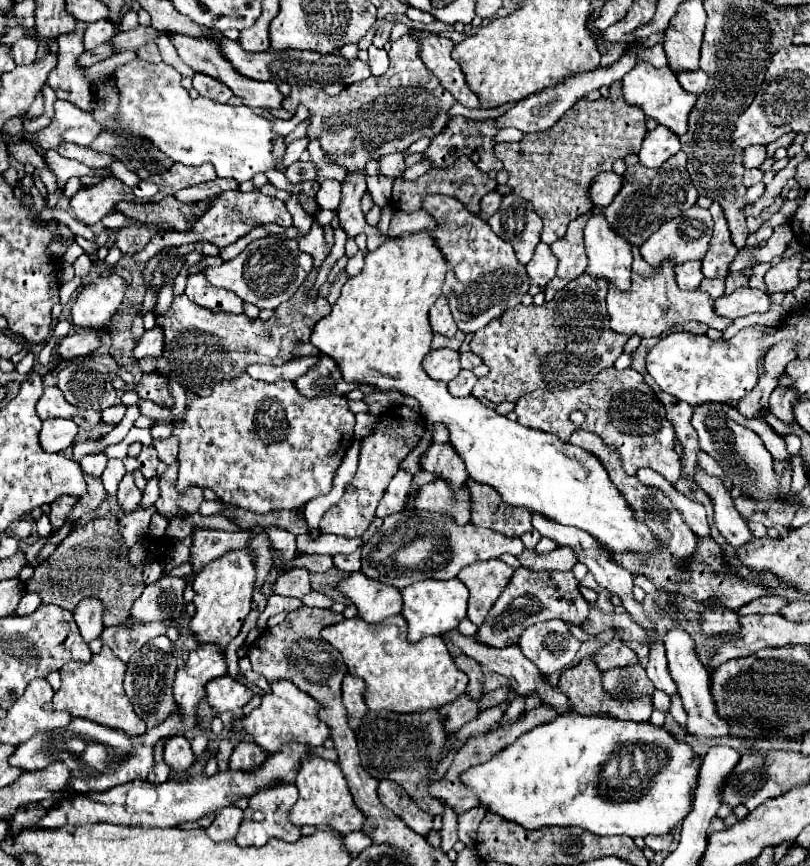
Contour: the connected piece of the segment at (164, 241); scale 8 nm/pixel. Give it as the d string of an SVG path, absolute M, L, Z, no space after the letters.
M238 189L236 191L228 191L228 193L222 193L222 197L216 201L216 207L210 207L210 211L204 215L204 231L186 231L186 233L172 231L168 235L156 233L146 243L144 251L138 251L132 257L138 263L146 263L150 257L160 253L160 249L164 249L164 247L184 245L184 243L194 243L194 241L208 241L208 243L212 243L216 247L226 247L226 245L234 243L238 237L242 237L246 231L250 231L254 227L254 223L278 223L278 225L283 227L291 227L292 215L288 213L284 201L278 201L274 197L266 197L258 189L250 191L250 193L242 193Z

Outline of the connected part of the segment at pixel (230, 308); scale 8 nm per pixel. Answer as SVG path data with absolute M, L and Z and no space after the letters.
M202 273L188 277L186 295L192 303L196 303L204 309L210 309L210 311L226 311L232 315L244 313L244 303L238 295L232 295L230 291L210 285Z

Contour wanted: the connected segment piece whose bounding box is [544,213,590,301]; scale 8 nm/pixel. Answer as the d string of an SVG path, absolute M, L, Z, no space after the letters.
M590 213L576 217L568 225L564 239L558 239L550 245L550 249L554 251L554 255L558 257L560 263L558 263L556 277L544 287L546 301L550 301L554 297L554 293L560 291L562 287L566 287L576 275L584 273L586 265L588 265L586 249L584 249L584 225L586 225L588 217L590 217Z

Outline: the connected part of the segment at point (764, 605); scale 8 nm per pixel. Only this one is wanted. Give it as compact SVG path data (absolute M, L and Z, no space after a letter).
M774 595L772 597L760 597L760 599L748 603L746 607L740 607L738 613L740 615L750 615L750 613L760 613L760 615L764 615L764 613L778 613L784 605L788 605L788 601L784 597L774 597Z

